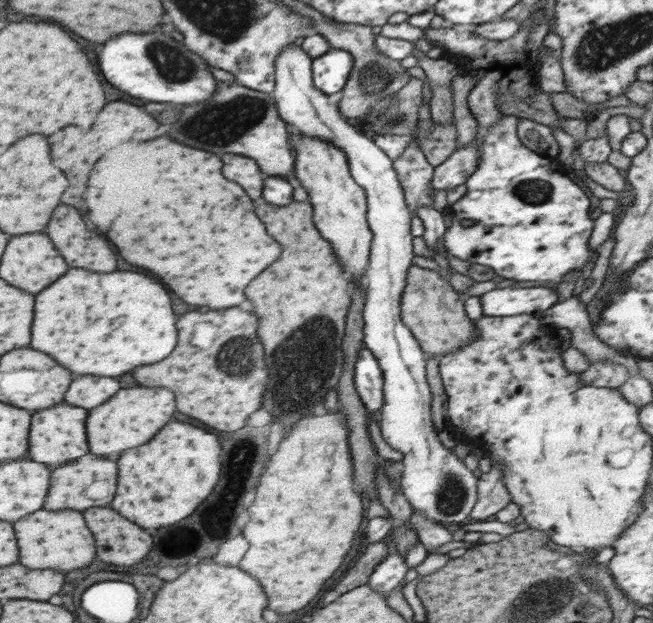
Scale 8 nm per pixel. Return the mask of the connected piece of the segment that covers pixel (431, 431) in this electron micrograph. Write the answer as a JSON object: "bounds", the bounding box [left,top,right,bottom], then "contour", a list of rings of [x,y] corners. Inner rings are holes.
{"bounds":[272,43,478,524],"contour":[[[290,43],[275,60],[275,89],[272,99],[277,104],[279,115],[288,126],[296,128],[298,132],[311,137],[318,137],[324,141],[330,141],[347,156],[349,169],[354,180],[364,188],[367,196],[367,222],[373,233],[370,248],[370,264],[365,270],[364,282],[366,286],[365,305],[363,308],[364,330],[363,343],[371,352],[383,372],[384,404],[379,412],[379,425],[382,438],[390,444],[394,450],[402,452],[403,473],[401,476],[401,489],[408,503],[420,514],[435,520],[438,523],[462,524],[464,518],[468,518],[471,510],[478,501],[477,478],[465,465],[465,461],[458,458],[451,449],[445,448],[438,439],[438,432],[433,426],[431,415],[431,400],[433,399],[431,388],[426,376],[426,355],[420,349],[419,342],[412,336],[412,331],[402,322],[401,301],[404,287],[406,287],[406,274],[413,265],[413,236],[411,234],[411,220],[414,214],[408,208],[405,194],[400,186],[397,172],[393,167],[393,160],[373,141],[367,131],[358,133],[358,123],[341,119],[339,107],[328,103],[328,95],[318,90],[313,83],[312,72],[313,59],[301,49]]]}

